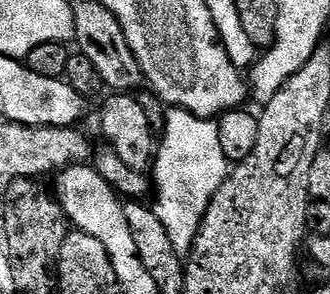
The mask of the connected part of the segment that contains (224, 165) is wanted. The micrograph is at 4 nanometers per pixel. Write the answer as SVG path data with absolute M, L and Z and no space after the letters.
M170 108L165 114L165 132L155 149L151 181L155 186L155 197L157 193L157 218L159 223L163 223L163 227L167 227L167 235L171 235L171 247L175 247L177 253L185 255L193 248L193 240L197 238L207 207L230 172L231 162L223 155L223 146L219 143L217 121L208 117L197 117L186 109Z

